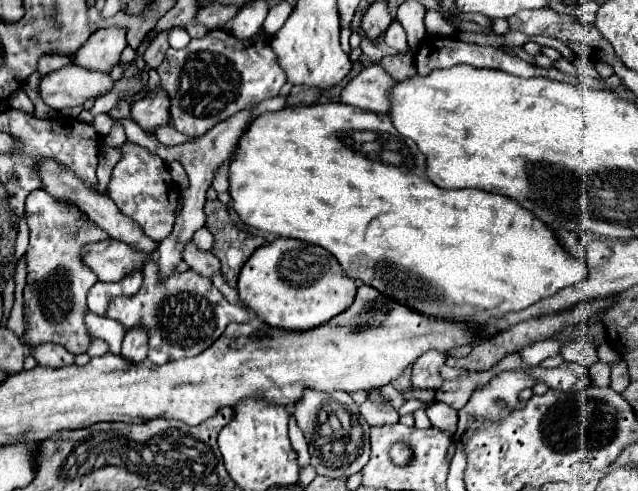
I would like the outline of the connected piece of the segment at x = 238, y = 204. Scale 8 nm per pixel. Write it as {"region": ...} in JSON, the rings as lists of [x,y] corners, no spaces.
{"region":[[[313,104],[313,106],[301,106],[301,108],[283,108],[277,112],[265,112],[259,118],[251,122],[251,126],[241,136],[235,158],[229,164],[229,196],[233,200],[233,210],[237,216],[251,228],[271,232],[281,238],[297,238],[303,242],[317,244],[325,250],[329,250],[339,264],[343,266],[343,272],[355,280],[361,280],[373,288],[377,288],[381,294],[395,298],[401,304],[407,304],[413,310],[419,310],[427,316],[445,318],[445,320],[459,320],[475,326],[483,326],[489,318],[499,318],[505,312],[511,310],[523,310],[537,300],[545,296],[553,296],[557,290],[565,286],[573,286],[581,282],[587,274],[585,262],[581,258],[573,258],[567,254],[553,232],[541,224],[541,220],[533,218],[531,212],[525,212],[515,200],[509,200],[507,196],[497,196],[491,192],[477,192],[477,190],[443,190],[437,188],[433,182],[425,178],[425,156],[417,150],[413,140],[407,140],[399,134],[387,114],[375,114],[369,110],[359,110],[347,104]]]}

